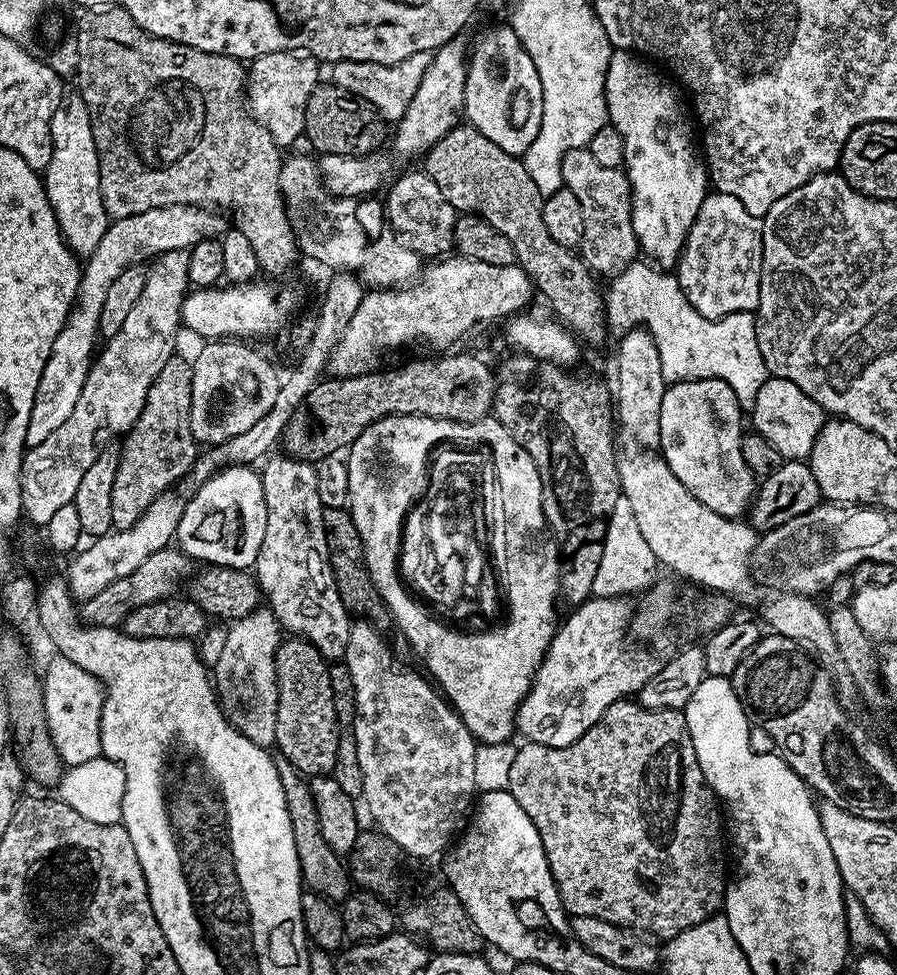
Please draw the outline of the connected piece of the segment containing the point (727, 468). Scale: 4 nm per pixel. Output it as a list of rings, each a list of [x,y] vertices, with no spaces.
[[[679,380],[676,384],[668,384],[662,394],[660,455],[664,457],[666,466],[670,466],[674,478],[678,478],[678,482],[682,482],[682,486],[702,502],[702,506],[729,518],[743,517],[749,511],[758,487],[752,471],[746,462],[742,462],[740,415],[742,409],[736,395],[731,386],[721,380]]]

